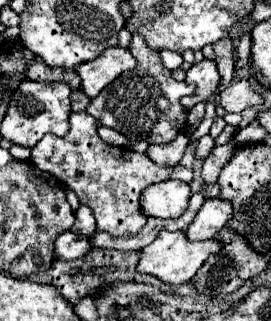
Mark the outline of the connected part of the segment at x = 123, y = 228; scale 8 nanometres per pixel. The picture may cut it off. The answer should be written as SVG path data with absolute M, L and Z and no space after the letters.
M88 112L70 114L70 132L62 138L52 134L44 136L32 148L32 164L40 170L56 176L86 204L96 218L96 228L112 236L130 236L140 232L146 224L146 216L140 212L142 190L150 184L164 180L172 168L154 164L146 154L138 154L128 148L106 144L96 132L96 120Z

